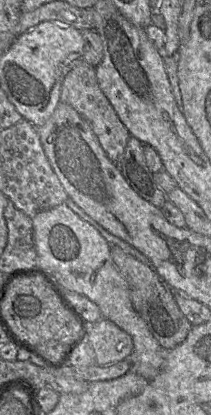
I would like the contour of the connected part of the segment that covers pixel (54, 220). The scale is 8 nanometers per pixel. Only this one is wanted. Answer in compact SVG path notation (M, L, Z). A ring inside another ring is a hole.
M66 203L38 212L32 218L32 226L37 265L47 271L61 288L82 294L96 303L104 319L112 321L132 337L131 371L152 381L162 369L164 351L134 309L127 282L113 262L111 245Z

